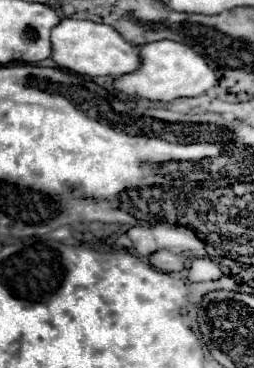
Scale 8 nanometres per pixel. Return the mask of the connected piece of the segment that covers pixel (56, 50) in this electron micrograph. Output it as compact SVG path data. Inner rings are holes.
M61 19L51 29L51 59L59 67L85 77L97 77L97 75L119 77L139 67L137 49L131 47L113 27L77 19Z

